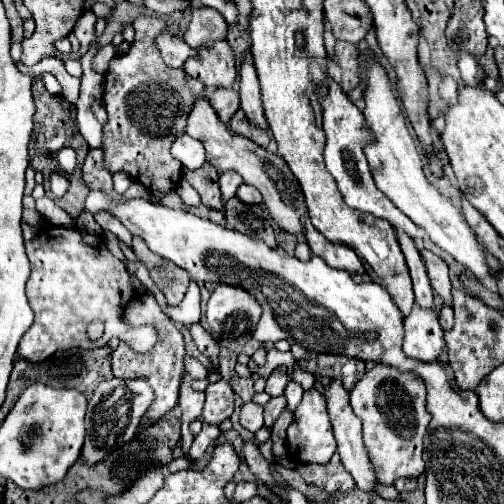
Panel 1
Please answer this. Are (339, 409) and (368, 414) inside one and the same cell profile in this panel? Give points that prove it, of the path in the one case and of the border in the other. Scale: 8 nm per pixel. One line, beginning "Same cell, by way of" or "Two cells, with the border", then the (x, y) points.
Two cells, with the border (350, 391), (350, 405), (354, 415), (362, 422), (363, 442), (378, 482)

